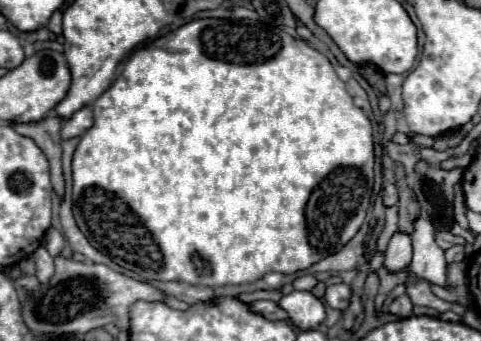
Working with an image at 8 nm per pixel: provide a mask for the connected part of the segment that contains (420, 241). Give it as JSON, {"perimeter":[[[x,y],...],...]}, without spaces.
{"perimeter":[[[419,215],[413,223],[415,231],[411,235],[413,241],[413,259],[409,269],[429,281],[443,287],[449,287],[447,282],[447,263],[443,257],[443,249],[435,243],[435,225],[429,215]]]}

